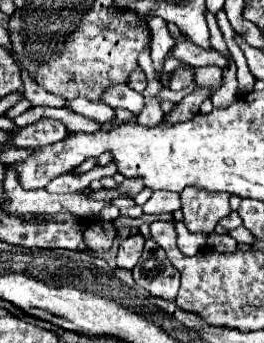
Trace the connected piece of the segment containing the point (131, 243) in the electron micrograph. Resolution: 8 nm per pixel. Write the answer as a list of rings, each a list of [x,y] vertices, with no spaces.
[[[131,235],[123,239],[119,245],[119,253],[117,253],[117,267],[133,269],[143,253],[143,245],[145,245],[143,235]]]

